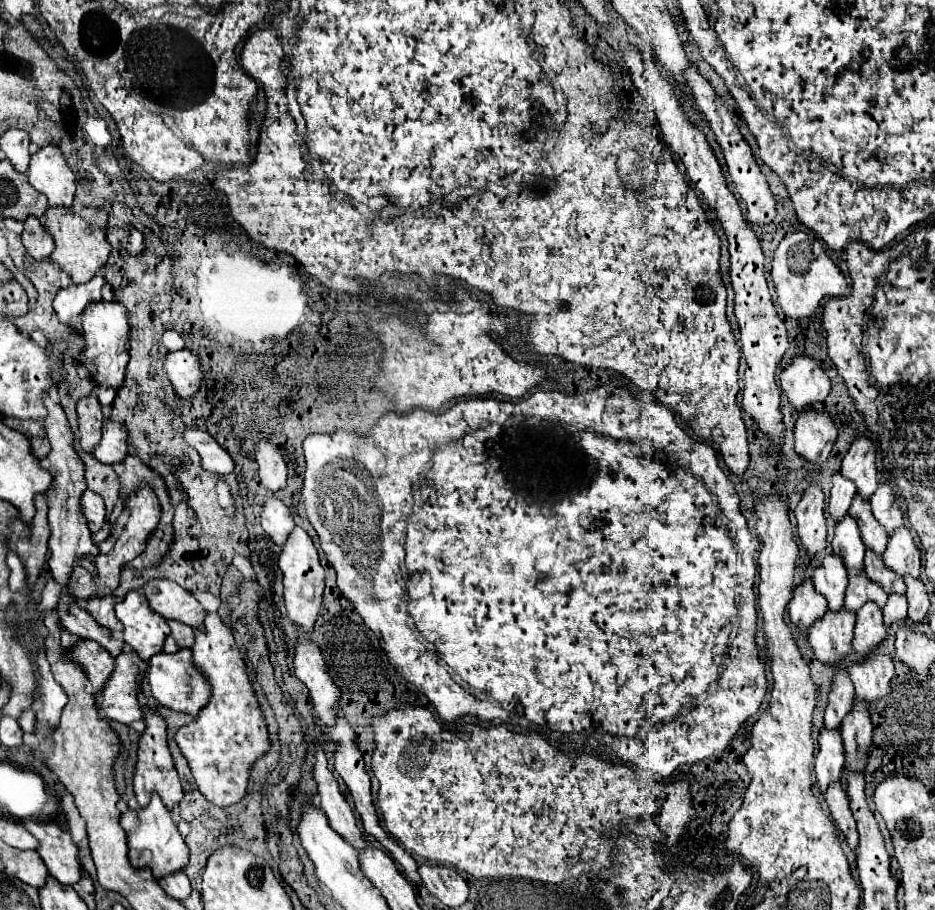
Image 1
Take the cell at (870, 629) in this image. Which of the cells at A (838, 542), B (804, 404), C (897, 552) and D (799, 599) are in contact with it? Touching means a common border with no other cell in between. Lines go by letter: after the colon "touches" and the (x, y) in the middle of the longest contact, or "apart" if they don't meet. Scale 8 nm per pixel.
A: apart
B: apart
C: apart
D: apart

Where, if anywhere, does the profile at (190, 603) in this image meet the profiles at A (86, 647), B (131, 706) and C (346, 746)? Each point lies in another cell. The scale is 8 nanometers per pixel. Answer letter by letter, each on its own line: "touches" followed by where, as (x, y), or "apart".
A: apart
B: apart
C: apart

